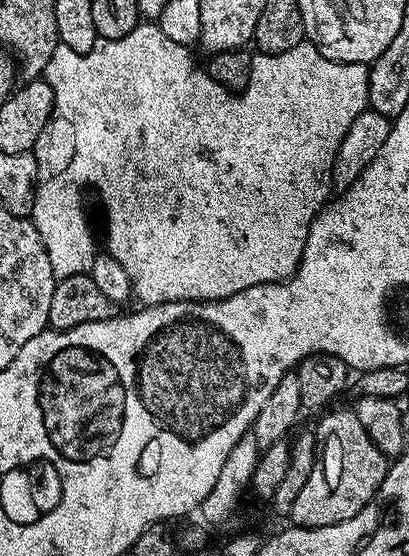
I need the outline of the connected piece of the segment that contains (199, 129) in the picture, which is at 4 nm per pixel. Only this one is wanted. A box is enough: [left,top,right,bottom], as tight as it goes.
[29,23,369,306]

